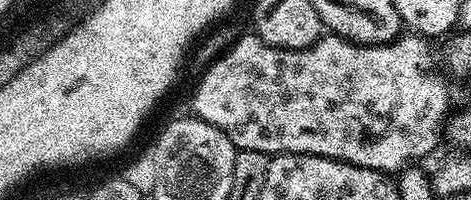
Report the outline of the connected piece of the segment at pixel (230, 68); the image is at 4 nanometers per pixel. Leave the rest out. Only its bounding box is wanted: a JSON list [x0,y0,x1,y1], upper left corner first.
[192,34,450,174]

